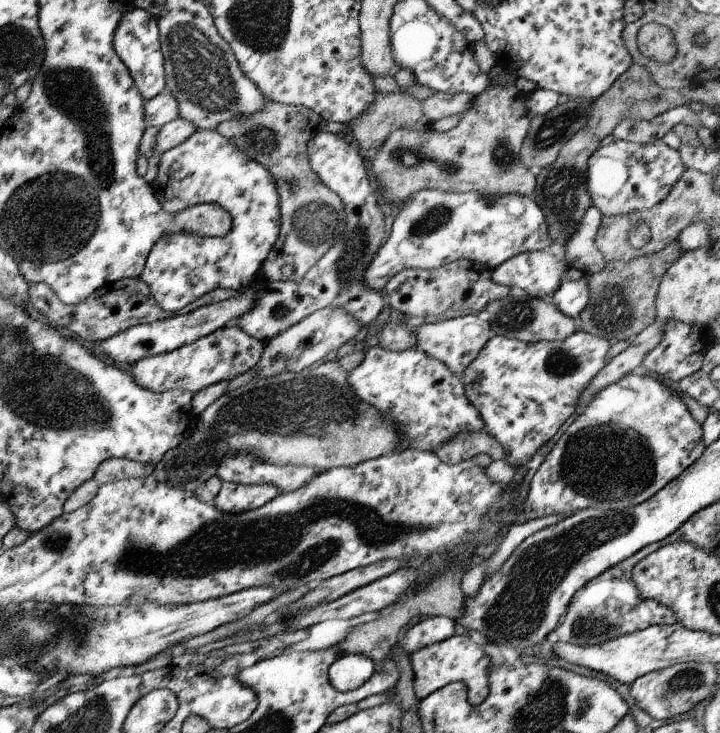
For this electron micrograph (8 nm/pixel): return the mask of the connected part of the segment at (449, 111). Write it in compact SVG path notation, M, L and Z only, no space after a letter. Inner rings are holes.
M437 91L431 98L422 100L423 113L428 119L428 123L452 116L452 114L462 114L466 112L473 102L474 96L468 93L443 93Z

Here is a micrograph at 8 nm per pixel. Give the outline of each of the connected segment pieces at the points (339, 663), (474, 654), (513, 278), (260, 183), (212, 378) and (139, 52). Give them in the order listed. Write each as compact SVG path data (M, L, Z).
M361 654L338 657L328 671L330 684L342 692L360 688L374 673L375 661Z
M455 634L439 643L411 652L409 658L413 668L413 690L419 700L450 683L457 684L465 691L471 705L479 705L488 696L488 675L492 660L478 638L470 634Z
M542 249L541 251L523 252L513 256L496 265L491 269L491 279L499 285L507 287L518 286L526 290L528 297L553 296L559 289L560 278L562 278L562 268L564 261L556 257L550 250Z
M196 129L182 144L161 154L156 178L151 182L160 204L168 212L178 214L198 203L219 204L231 214L230 232L223 237L202 237L189 233L174 233L159 240L151 248L141 279L148 285L162 309L176 312L217 288L238 291L256 282L261 264L266 260L273 244L278 240L280 228L280 197L273 174L263 164L251 159L236 148L216 129Z
M226 325L175 351L140 359L126 370L140 386L152 392L163 393L181 388L195 393L217 382L231 381L244 374L259 363L264 347L265 342L252 338L240 325Z
M133 6L132 10L123 16L123 20L114 34L114 48L120 60L123 60L123 63L129 68L136 88L143 93L144 100L147 101L165 91L167 86L166 57L162 49L158 19L154 18L151 12Z

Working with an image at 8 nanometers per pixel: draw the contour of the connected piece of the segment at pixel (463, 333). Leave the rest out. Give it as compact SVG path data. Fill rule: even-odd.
M474 314L436 323L423 323L412 330L415 330L416 347L444 362L457 375L462 375L463 370L478 356L492 336L489 323Z

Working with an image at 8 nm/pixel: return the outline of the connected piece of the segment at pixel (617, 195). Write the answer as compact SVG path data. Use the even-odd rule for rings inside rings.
M661 139L648 144L616 140L598 148L588 160L586 188L591 204L606 216L630 215L651 209L662 202L686 167L677 150L670 148Z

